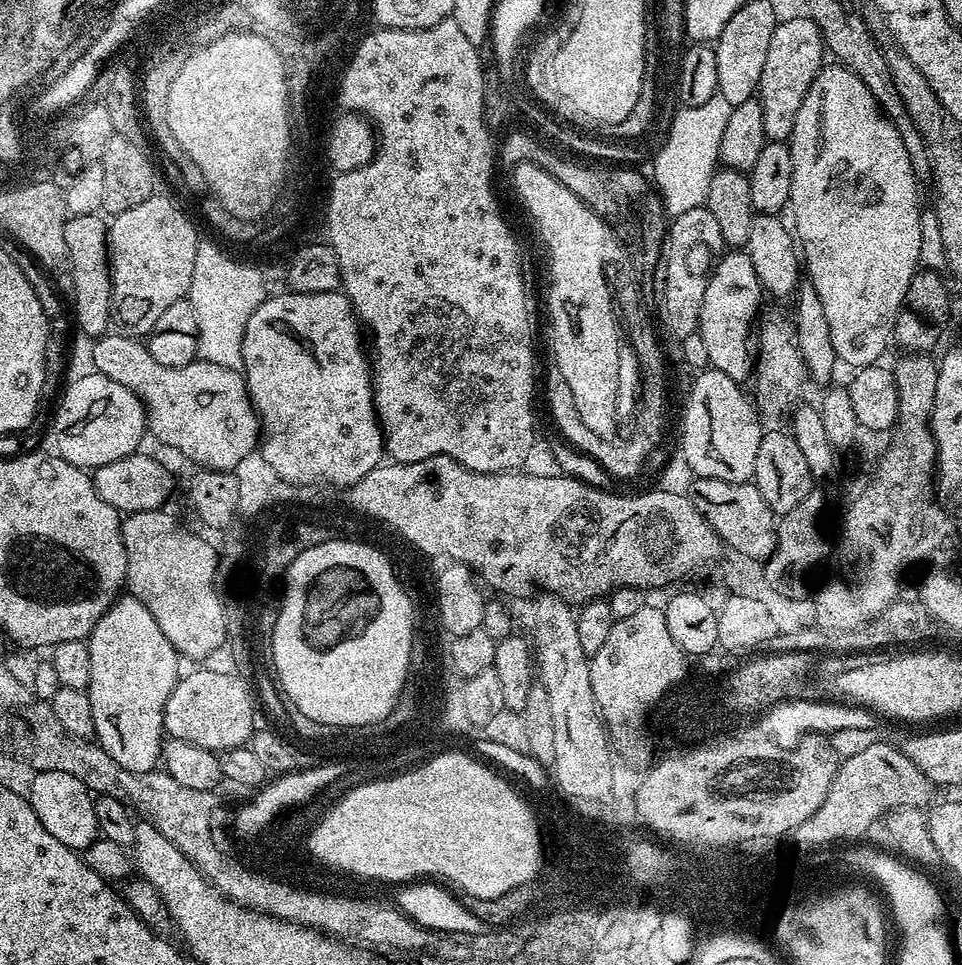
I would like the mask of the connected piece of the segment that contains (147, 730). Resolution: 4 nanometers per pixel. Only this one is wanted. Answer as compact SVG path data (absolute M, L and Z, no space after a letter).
M139 598L117 599L112 607L94 626L88 637L90 654L90 682L87 686L90 710L94 710L95 739L100 747L122 766L131 772L151 772L161 763L162 745L166 739L164 731L164 711L166 702L182 675L181 661L176 647L162 630L154 613Z

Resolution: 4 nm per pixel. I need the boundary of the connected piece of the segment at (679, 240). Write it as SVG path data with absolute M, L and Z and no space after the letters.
M707 206L686 210L686 214L678 214L667 225L653 276L655 319L661 329L664 327L675 338L689 336L699 329L702 298L706 298L708 277L712 274L718 254L723 253L725 248L717 219Z

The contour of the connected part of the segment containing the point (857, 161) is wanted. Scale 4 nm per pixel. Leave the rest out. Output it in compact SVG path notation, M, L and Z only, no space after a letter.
M832 62L827 66L821 67L820 73L814 78L814 82L810 86L810 90L806 94L806 98L802 98L802 106L798 110L798 118L794 118L794 130L790 137L790 147L792 149L792 181L790 182L790 213L792 212L791 223L794 225L794 236L798 241L799 251L802 253L802 268L806 273L807 283L814 286L814 290L818 290L818 302L822 302L822 310L826 313L826 326L830 326L830 342L836 351L836 359L841 365L849 364L849 369L855 370L865 368L868 364L875 364L881 358L880 355L887 350L888 344L893 343L893 332L895 330L896 318L905 307L905 300L908 291L910 290L911 280L915 278L920 263L920 255L918 254L918 242L922 242L922 230L920 229L920 213L922 205L920 205L920 192L916 189L918 177L912 172L910 164L910 155L906 154L906 149L902 146L902 138L898 136L898 131L895 130L891 122L884 116L883 110L876 104L875 98L870 94L870 90L863 84L862 79L852 73L848 68L841 66L839 63Z

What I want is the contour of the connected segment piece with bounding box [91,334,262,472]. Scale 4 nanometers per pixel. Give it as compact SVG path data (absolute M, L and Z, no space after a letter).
M105 334L95 341L92 348L92 365L101 376L110 378L122 386L126 386L138 399L144 401L146 428L149 433L160 436L164 444L177 448L188 460L196 463L200 470L213 472L231 472L236 469L242 458L255 453L262 439L260 418L252 407L248 396L248 386L239 371L214 365L210 361L195 359L186 366L167 368L150 354L147 343L128 334L112 336Z

